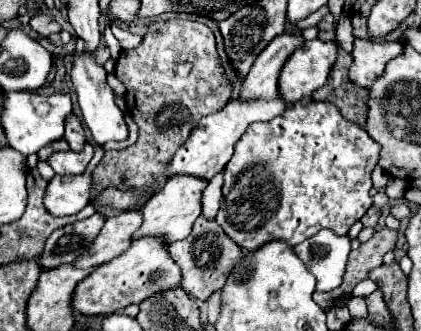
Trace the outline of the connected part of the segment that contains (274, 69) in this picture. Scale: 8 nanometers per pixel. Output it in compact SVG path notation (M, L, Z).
M302 30L294 32L282 32L278 34L256 58L254 66L244 78L242 84L242 96L244 98L276 98L280 94L278 78L286 64L286 60L292 56L294 50L298 50L304 44Z

